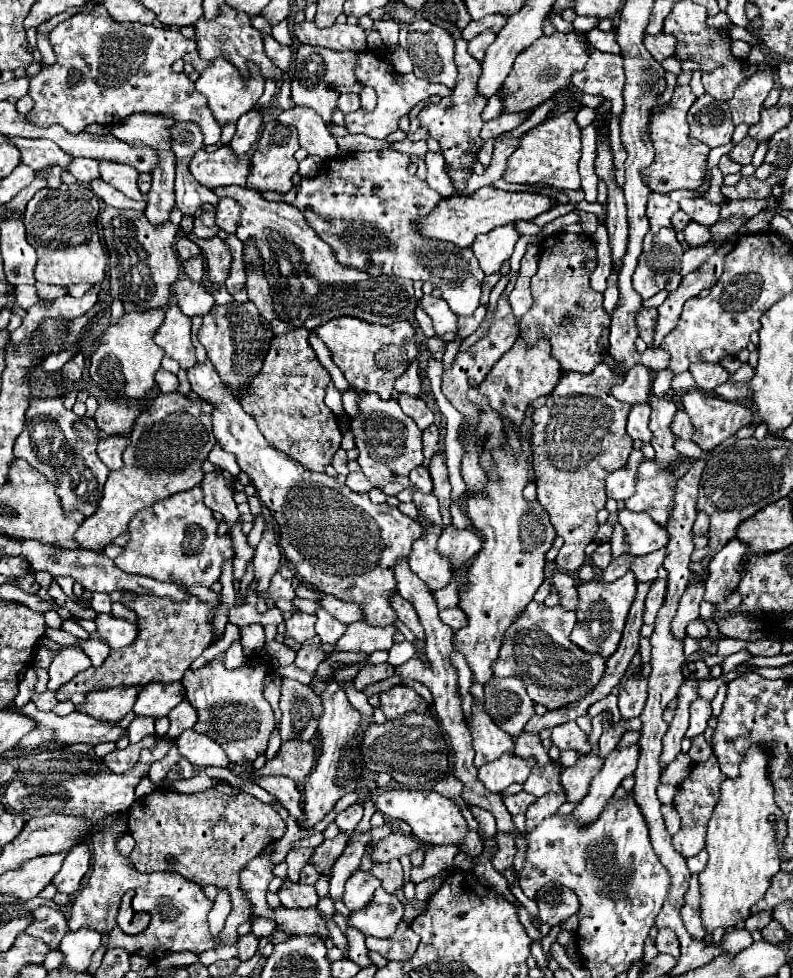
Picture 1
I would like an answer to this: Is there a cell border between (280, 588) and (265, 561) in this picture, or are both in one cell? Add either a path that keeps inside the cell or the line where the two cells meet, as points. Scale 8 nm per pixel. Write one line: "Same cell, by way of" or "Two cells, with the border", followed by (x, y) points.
Two cells, with the border (260, 592), (266, 591), (269, 588), (269, 585), (271, 585), (273, 575), (279, 572)

